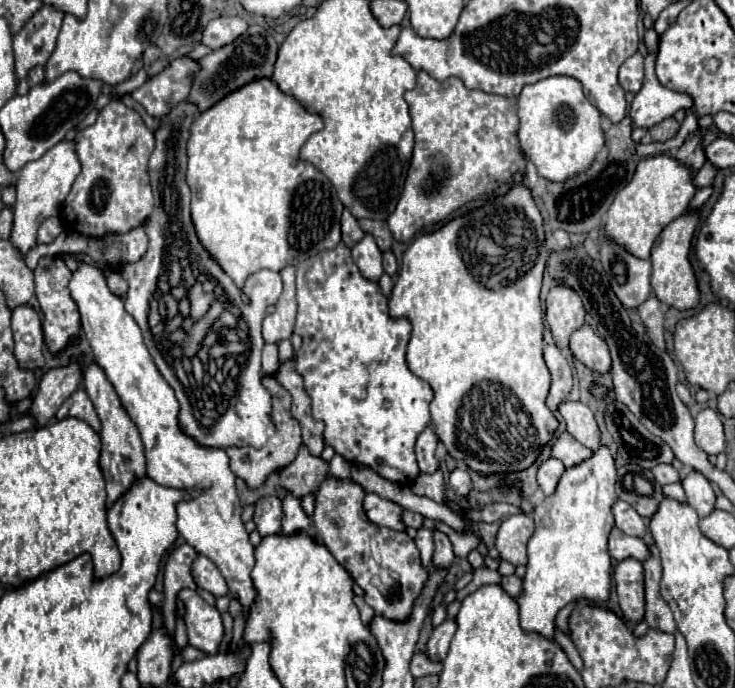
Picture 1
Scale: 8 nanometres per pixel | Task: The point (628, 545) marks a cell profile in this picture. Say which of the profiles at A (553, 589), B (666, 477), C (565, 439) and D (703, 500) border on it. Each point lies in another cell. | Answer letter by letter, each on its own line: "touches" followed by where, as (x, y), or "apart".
A: touches (607, 546)
B: apart
C: apart
D: apart

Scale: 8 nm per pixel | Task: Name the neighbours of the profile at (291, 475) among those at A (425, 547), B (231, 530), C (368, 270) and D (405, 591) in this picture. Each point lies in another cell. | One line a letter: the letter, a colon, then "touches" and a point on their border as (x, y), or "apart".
A: apart
B: apart
C: apart
D: touches (320, 483)

